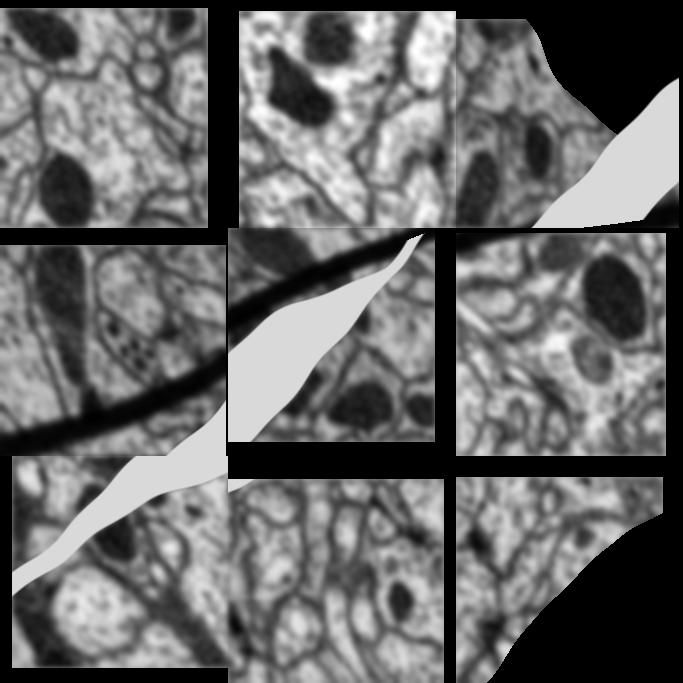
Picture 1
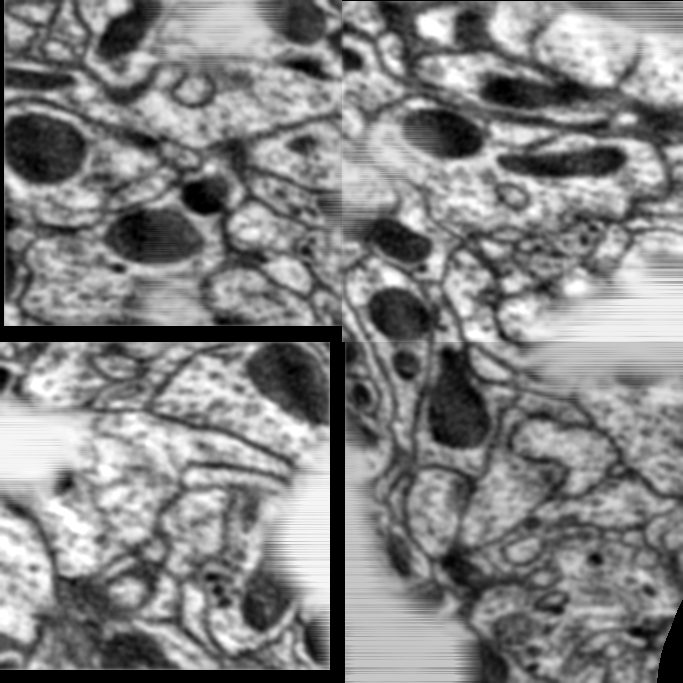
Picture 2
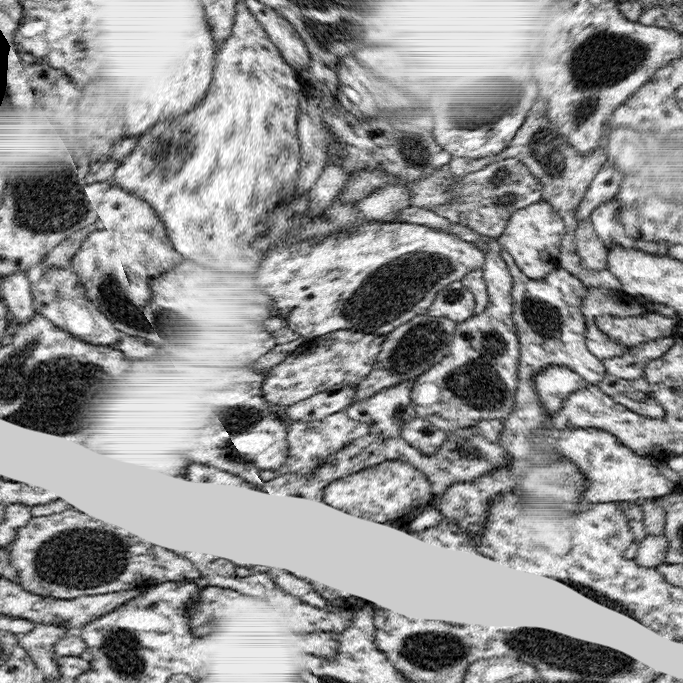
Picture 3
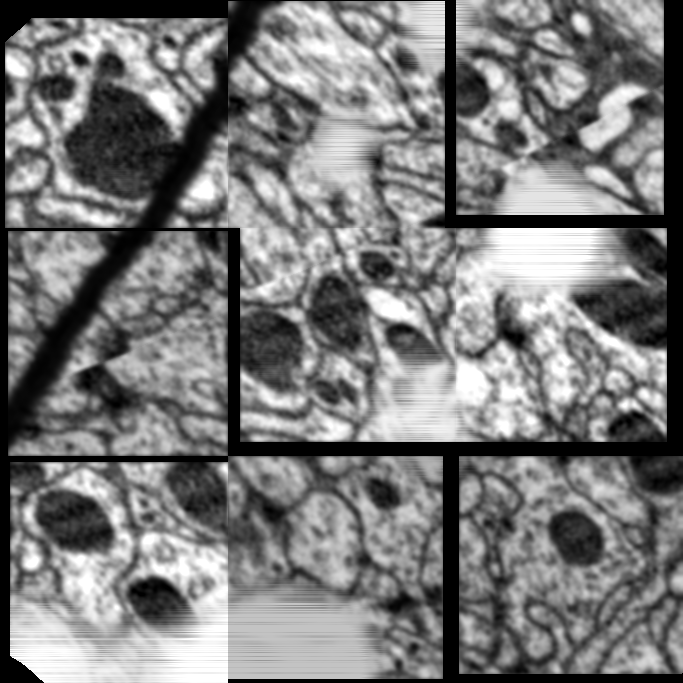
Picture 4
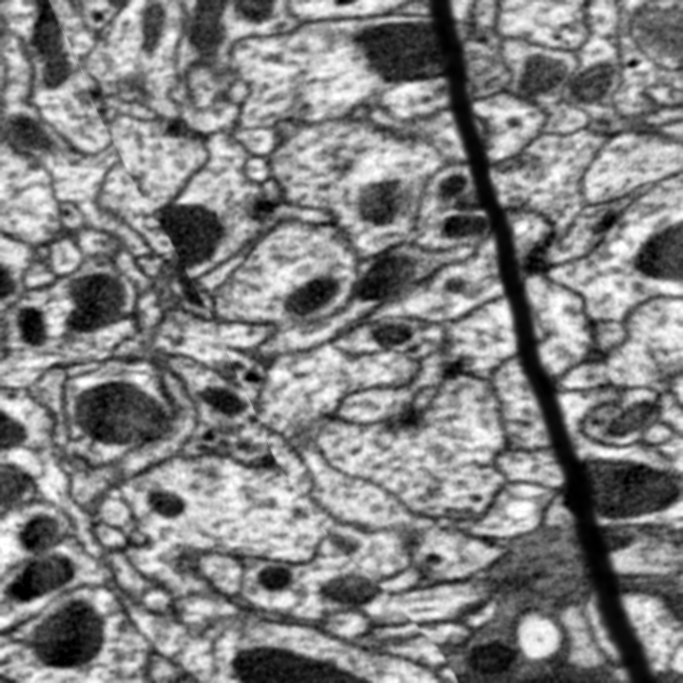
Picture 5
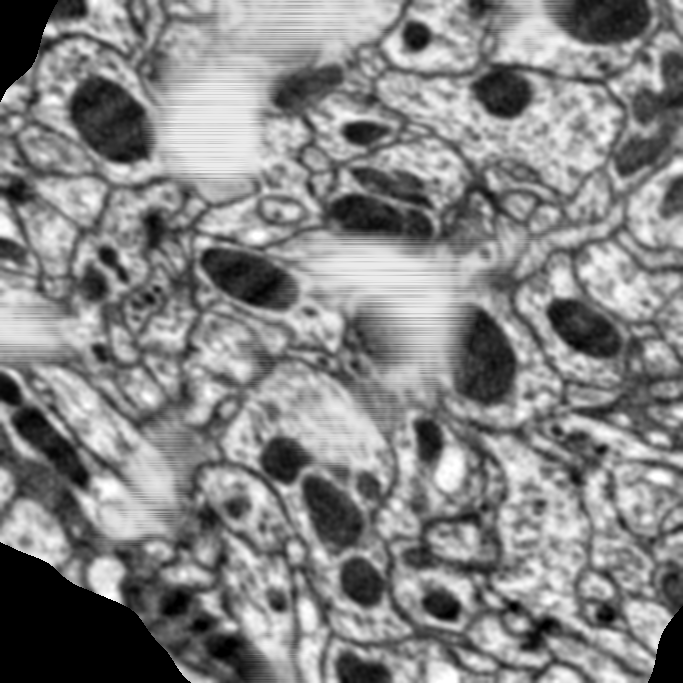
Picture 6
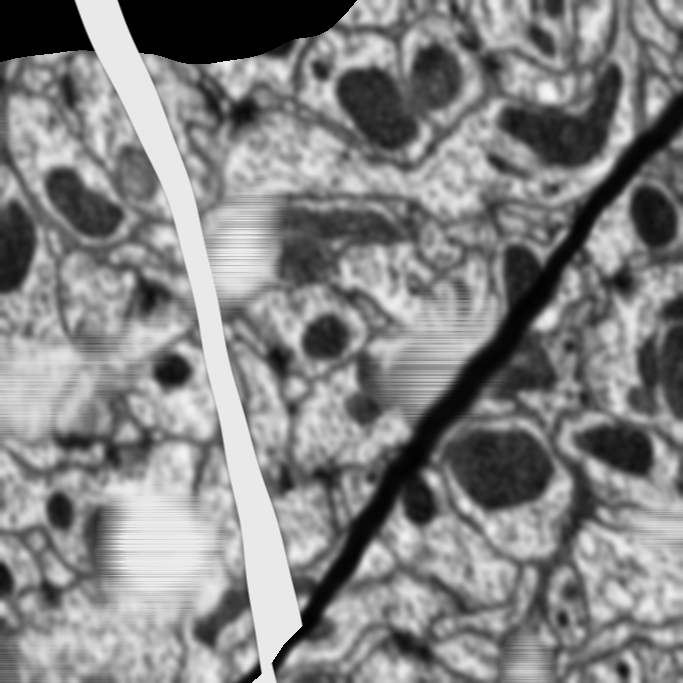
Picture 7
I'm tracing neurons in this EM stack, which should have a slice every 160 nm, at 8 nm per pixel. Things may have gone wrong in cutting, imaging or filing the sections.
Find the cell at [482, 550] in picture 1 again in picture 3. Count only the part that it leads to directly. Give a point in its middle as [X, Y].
[682, 288]

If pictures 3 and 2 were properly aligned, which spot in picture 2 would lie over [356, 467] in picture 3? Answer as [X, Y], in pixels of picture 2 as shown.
[304, 183]

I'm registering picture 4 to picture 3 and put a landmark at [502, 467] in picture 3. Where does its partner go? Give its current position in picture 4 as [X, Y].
[462, 330]

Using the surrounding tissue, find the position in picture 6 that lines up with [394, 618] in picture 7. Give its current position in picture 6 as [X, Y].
[631, 305]

